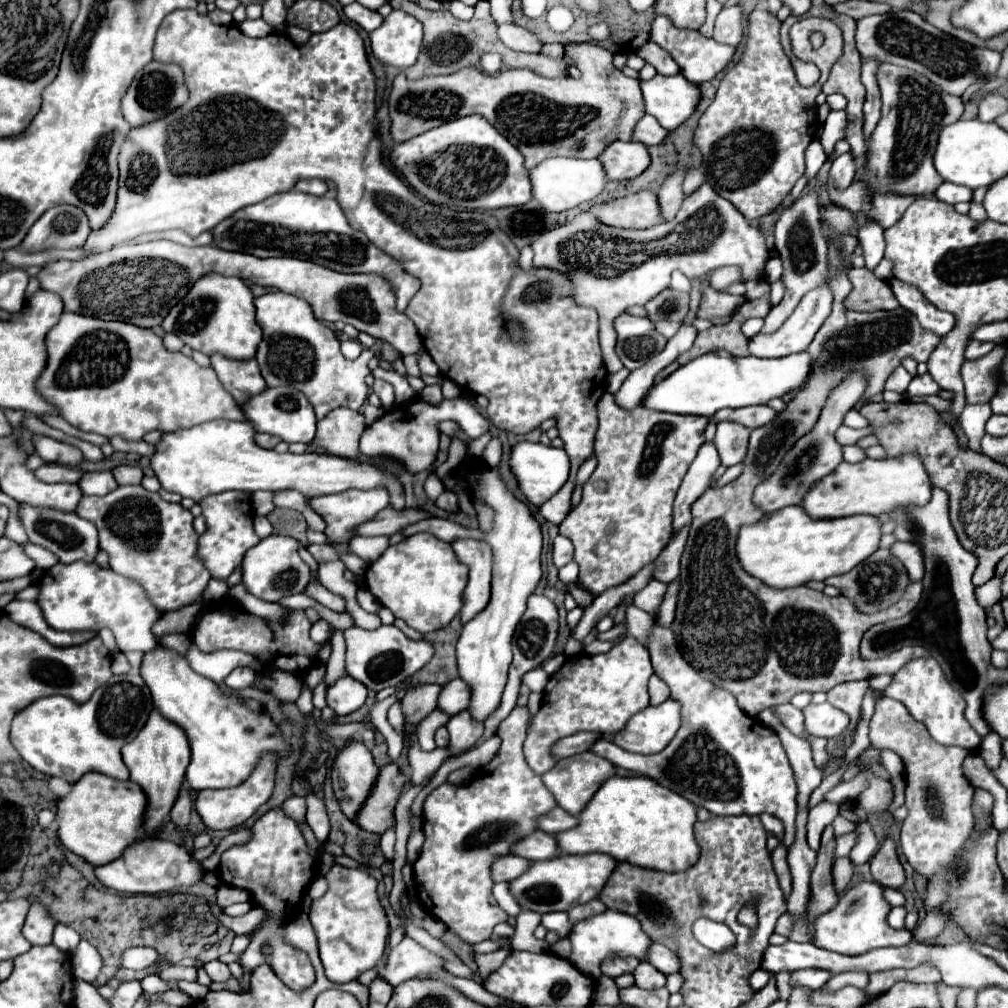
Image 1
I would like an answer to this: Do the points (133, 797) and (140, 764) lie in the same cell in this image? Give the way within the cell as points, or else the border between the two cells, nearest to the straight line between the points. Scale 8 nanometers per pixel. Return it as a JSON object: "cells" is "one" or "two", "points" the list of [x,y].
{"cells":"two","points":[[129,780],[140,785],[141,789],[145,792],[147,806],[144,812],[142,834],[149,837]]}

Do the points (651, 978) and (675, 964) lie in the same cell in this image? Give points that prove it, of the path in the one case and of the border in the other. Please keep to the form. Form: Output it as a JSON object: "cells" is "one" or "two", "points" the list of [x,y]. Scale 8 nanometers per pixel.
{"cells":"two","points":[[648,960],[648,962],[651,965],[653,965],[654,968],[659,969],[659,971],[661,971],[661,973],[664,973],[666,976]]}

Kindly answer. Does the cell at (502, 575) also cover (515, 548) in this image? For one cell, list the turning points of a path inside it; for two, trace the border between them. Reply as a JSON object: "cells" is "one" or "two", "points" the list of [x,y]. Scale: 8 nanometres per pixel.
{"cells":"one","points":[[511,562]]}

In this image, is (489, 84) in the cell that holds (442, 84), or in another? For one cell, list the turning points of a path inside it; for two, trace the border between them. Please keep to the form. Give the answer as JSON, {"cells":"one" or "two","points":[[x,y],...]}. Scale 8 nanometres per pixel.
{"cells":"one","points":[[466,86]]}

